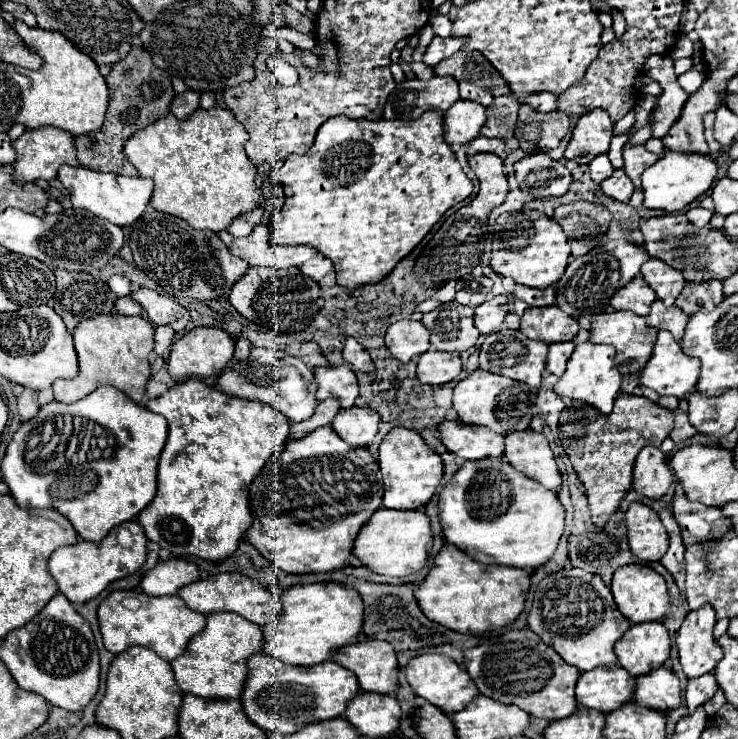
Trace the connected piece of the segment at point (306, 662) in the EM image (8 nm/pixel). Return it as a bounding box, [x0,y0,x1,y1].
[262,582,362,666]

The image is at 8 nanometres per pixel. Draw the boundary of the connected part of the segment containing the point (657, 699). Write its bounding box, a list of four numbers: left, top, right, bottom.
[634,666,680,712]

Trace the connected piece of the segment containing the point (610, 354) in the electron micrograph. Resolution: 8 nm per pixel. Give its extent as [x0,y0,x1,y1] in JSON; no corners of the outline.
[554,342,622,414]

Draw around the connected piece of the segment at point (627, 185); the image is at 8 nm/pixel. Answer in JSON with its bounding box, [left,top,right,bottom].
[600,170,634,202]

